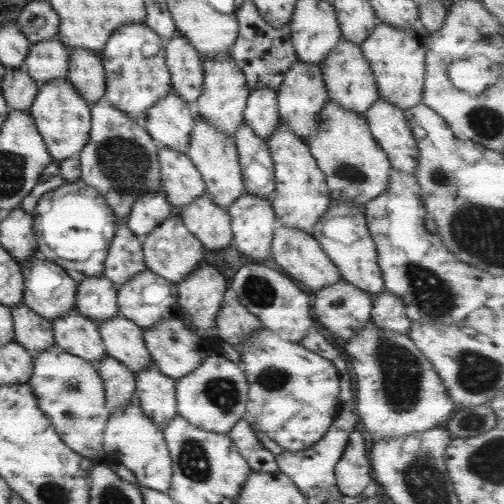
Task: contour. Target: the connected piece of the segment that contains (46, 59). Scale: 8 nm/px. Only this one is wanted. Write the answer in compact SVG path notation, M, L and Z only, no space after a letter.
M57 38L35 42L30 45L23 68L40 87L49 80L67 77L70 52L70 46Z

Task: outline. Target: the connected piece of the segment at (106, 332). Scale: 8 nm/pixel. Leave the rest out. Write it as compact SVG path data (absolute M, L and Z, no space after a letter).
M116 312L116 315L98 325L106 355L121 362L136 376L153 362L144 346L143 330Z

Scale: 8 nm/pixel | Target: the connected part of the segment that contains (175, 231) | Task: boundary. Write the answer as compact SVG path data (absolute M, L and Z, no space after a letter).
M169 216L144 238L143 257L145 266L158 276L172 282L173 285L182 282L188 275L201 266L204 259L203 244L185 227L180 216Z

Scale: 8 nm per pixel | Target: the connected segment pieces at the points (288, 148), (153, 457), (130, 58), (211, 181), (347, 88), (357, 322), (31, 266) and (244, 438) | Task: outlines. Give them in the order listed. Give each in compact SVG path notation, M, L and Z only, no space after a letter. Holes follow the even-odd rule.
M279 122L266 142L274 164L275 187L270 201L278 225L311 233L313 226L331 206L332 200L324 173L318 168L306 142L296 136L285 122Z
M136 400L131 407L124 406L114 410L109 418L103 436L104 452L108 455L107 460L118 462L122 468L131 470L142 487L163 493L170 490L173 479L172 463L162 429L143 413ZM120 422L122 422L122 428L132 424L132 430L130 432L120 430Z
M148 25L120 26L108 39L99 57L105 70L104 98L117 110L145 126L144 114L171 90L171 74L165 61L165 43Z
M202 117L194 120L195 123L188 143L189 151L186 154L200 171L205 182L205 194L212 199L216 206L227 209L245 192L235 140L221 132L219 128L208 124Z
M341 38L328 53L325 61L320 63L320 69L329 99L348 111L364 114L380 97L372 69L364 58L361 45L352 44Z
M341 279L316 291L313 309L322 327L348 341L371 321L373 302L370 293Z
M40 253L35 254L20 266L22 266L21 271L25 286L22 303L28 306L28 309L36 311L36 314L50 322L74 309L74 306L76 306L77 282L74 282L74 279L61 266L48 260Z
M248 416L241 418L228 435L251 470L254 472L269 472L270 474L279 471L279 464L275 455L264 448L260 439L256 438L255 430L252 428Z

